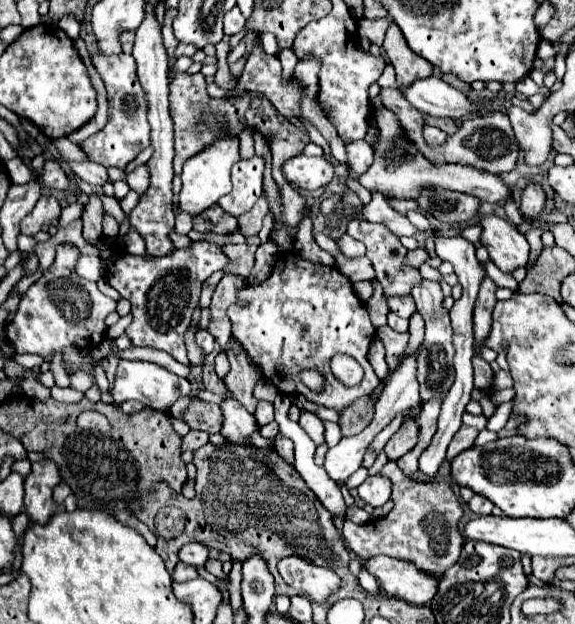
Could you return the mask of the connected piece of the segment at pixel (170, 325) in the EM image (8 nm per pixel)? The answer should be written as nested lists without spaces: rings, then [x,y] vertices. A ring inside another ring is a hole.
[[[99,238],[99,258],[105,268],[107,282],[131,302],[133,322],[127,326],[125,334],[133,346],[147,346],[165,350],[177,362],[189,364],[187,350],[183,344],[185,330],[191,326],[193,310],[199,302],[201,284],[215,272],[227,266],[227,258],[213,242],[191,242],[187,248],[173,248],[167,256],[145,258],[133,254],[121,254],[117,248],[109,248]]]

